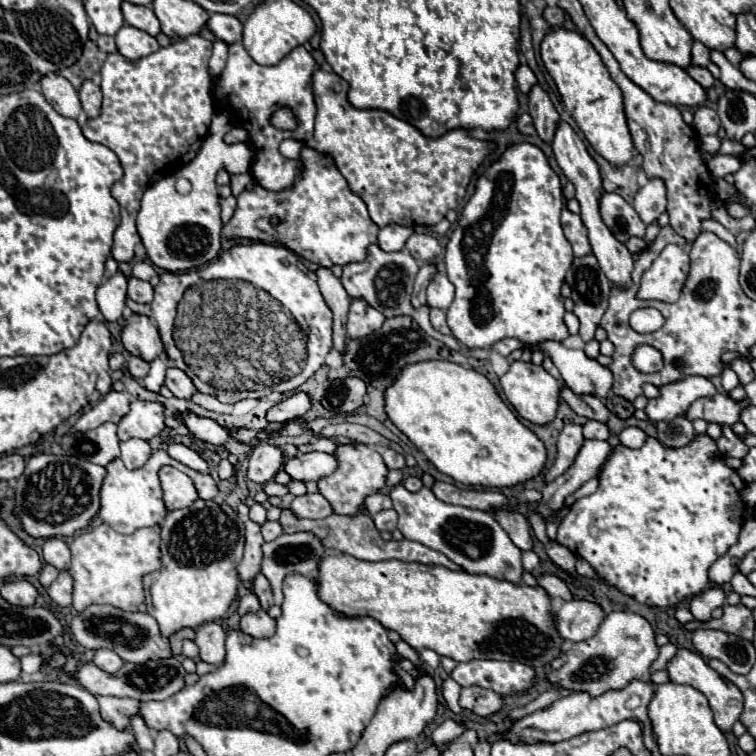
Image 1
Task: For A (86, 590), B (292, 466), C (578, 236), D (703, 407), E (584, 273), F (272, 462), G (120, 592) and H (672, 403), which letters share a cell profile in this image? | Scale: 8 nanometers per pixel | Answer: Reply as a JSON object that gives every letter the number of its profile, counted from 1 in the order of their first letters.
{"A":1,"B":2,"C":3,"D":4,"E":5,"F":6,"G":1,"H":7}

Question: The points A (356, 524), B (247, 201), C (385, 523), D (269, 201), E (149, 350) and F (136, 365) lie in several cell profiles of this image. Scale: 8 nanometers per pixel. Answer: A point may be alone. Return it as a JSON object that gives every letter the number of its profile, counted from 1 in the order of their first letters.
{"A":1,"B":2,"C":3,"D":2,"E":4,"F":5}

